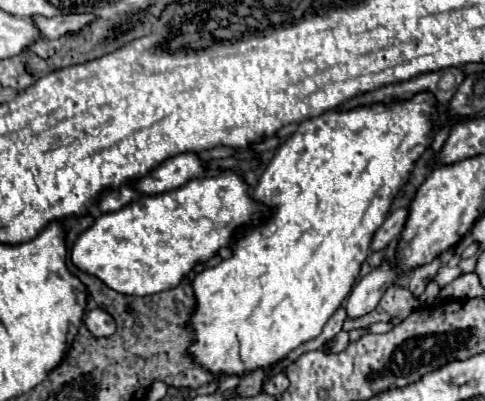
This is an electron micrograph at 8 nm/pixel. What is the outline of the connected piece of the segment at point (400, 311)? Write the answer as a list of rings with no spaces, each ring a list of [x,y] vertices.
[[[396,283],[396,285],[392,285],[392,289],[388,289],[388,293],[384,293],[380,305],[372,313],[368,313],[368,315],[364,315],[356,321],[346,319],[344,321],[344,331],[356,329],[356,327],[366,327],[366,325],[372,325],[376,321],[390,321],[392,317],[406,319],[418,307],[420,307],[418,299],[412,297],[412,293],[406,287],[400,287]]]

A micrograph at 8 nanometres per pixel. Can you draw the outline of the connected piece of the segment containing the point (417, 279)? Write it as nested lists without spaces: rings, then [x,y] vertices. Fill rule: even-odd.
[[[434,259],[432,263],[418,267],[418,269],[412,273],[412,279],[410,279],[408,289],[410,289],[416,297],[420,297],[420,293],[424,293],[426,285],[434,279],[434,275],[436,275],[436,271],[438,271],[438,267],[440,267],[440,259]]]

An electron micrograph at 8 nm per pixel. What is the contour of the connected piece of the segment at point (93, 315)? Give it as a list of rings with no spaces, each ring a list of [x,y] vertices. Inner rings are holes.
[[[92,307],[88,311],[84,323],[94,337],[106,337],[106,335],[112,335],[116,331],[116,321],[112,321],[112,317],[100,307]]]

